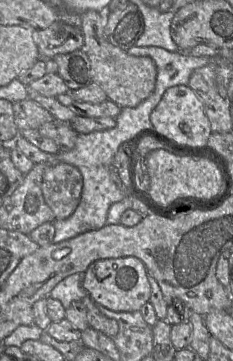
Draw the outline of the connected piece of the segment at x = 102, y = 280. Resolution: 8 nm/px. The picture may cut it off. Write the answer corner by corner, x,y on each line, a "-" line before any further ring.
133,256
101,259
93,262
82,275
82,287
97,304
114,312
134,312
149,301
151,287
144,263

